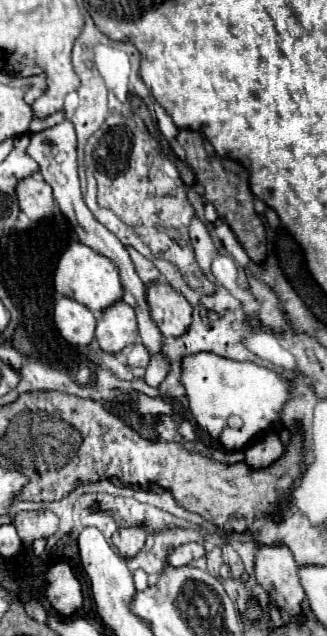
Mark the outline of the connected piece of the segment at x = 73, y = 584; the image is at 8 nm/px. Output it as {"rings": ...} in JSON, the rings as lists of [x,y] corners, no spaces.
{"rings":[[[56,562],[46,574],[46,600],[62,614],[72,616],[82,608],[82,584],[68,562]]]}

